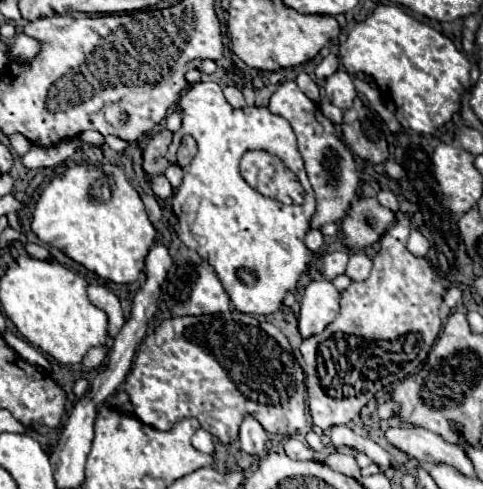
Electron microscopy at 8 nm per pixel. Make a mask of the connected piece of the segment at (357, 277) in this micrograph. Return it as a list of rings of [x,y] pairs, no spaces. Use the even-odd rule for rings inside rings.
[[[363,251],[351,253],[347,269],[345,269],[345,275],[351,281],[363,281],[363,279],[369,277],[369,273],[371,273],[371,259]]]

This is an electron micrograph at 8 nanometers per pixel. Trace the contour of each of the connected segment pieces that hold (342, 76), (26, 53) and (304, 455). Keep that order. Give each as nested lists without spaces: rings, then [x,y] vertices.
[[[337,71],[327,79],[325,97],[333,105],[337,105],[339,109],[343,109],[343,111],[351,109],[355,95],[357,95],[357,91],[355,91],[355,85],[353,85],[353,77],[347,71]]]
[[[17,33],[15,41],[11,43],[11,51],[7,53],[9,61],[15,61],[19,65],[29,63],[39,53],[39,41],[27,37],[25,33]]]
[[[285,437],[283,447],[285,447],[285,453],[291,459],[303,459],[303,461],[313,459],[313,449],[307,443],[303,443],[303,441],[295,439],[295,437]]]

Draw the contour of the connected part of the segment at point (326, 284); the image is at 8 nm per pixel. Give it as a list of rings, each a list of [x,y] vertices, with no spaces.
[[[313,281],[301,299],[299,333],[303,339],[321,333],[339,315],[339,291],[331,281]]]

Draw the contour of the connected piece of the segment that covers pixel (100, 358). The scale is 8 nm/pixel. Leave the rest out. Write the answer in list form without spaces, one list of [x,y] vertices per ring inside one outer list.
[[[105,345],[89,349],[89,351],[87,351],[87,355],[85,355],[85,359],[83,359],[83,365],[85,365],[87,369],[95,369],[95,367],[99,367],[99,365],[105,361],[107,351],[109,351],[109,349],[107,349]]]

